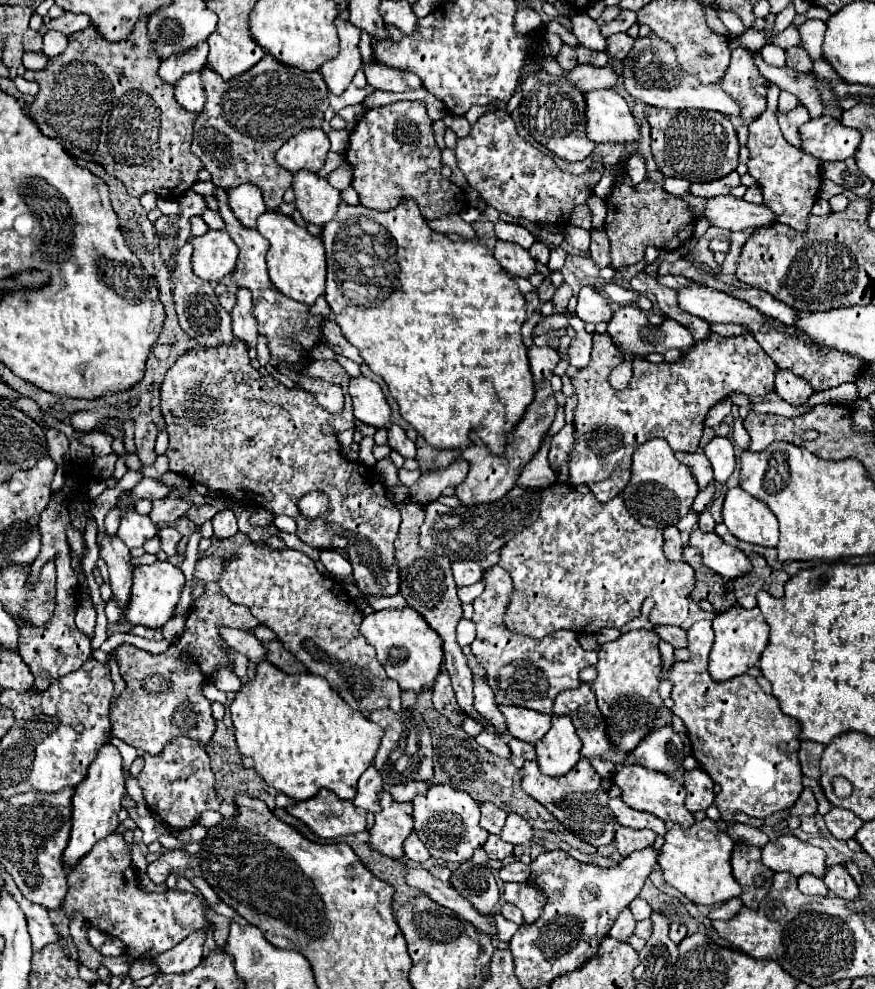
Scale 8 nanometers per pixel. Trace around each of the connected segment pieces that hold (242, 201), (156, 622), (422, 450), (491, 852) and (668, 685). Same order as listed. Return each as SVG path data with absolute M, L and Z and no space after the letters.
M242 184L228 192L230 208L234 216L246 226L256 228L256 220L260 214L266 212L266 204L262 200L262 190L254 184Z
M154 562L150 566L136 566L132 570L132 588L130 600L124 608L124 620L130 624L140 624L146 628L162 628L176 608L180 600L180 592L184 586L184 574L180 568L172 566L170 562Z
M418 436L418 440L416 440L416 448L418 448L418 464L420 464L422 472L446 468L452 460L456 460L460 456L460 450L434 448L426 440L422 440L422 436Z
M490 834L488 840L486 840L486 844L484 844L482 848L486 850L486 854L488 854L492 860L504 860L506 856L512 854L512 848L514 848L514 846L508 844L508 842L504 842L500 836Z
M676 659L673 660L671 666L666 670L666 672L660 682L658 692L659 692L662 699L666 699L666 698L671 697L672 682L669 679L669 672L675 662L676 662Z

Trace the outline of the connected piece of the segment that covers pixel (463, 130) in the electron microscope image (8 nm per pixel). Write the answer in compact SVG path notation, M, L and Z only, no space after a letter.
M448 114L448 116L444 118L444 124L446 124L446 128L450 128L458 138L462 138L462 136L466 136L466 134L470 132L470 124L468 124L468 120L466 120L464 116Z

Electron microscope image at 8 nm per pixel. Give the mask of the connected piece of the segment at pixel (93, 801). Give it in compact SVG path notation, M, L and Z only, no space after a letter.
M106 742L100 748L94 764L90 764L86 780L82 784L78 784L76 794L72 798L72 832L70 832L68 846L62 854L64 866L74 868L78 864L78 860L84 858L98 840L106 838L108 834L112 834L118 828L118 824L120 824L118 812L122 808L124 792L126 792L126 788L124 788L124 776L122 776L122 756L110 742Z

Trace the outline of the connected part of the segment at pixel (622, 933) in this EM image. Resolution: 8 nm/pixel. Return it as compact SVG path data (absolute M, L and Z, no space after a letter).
M624 908L624 910L620 912L620 916L616 918L614 926L610 928L610 936L616 938L616 940L624 940L624 938L632 936L632 932L634 932L634 924L636 924L636 920L634 920L632 912L630 912L628 908Z

